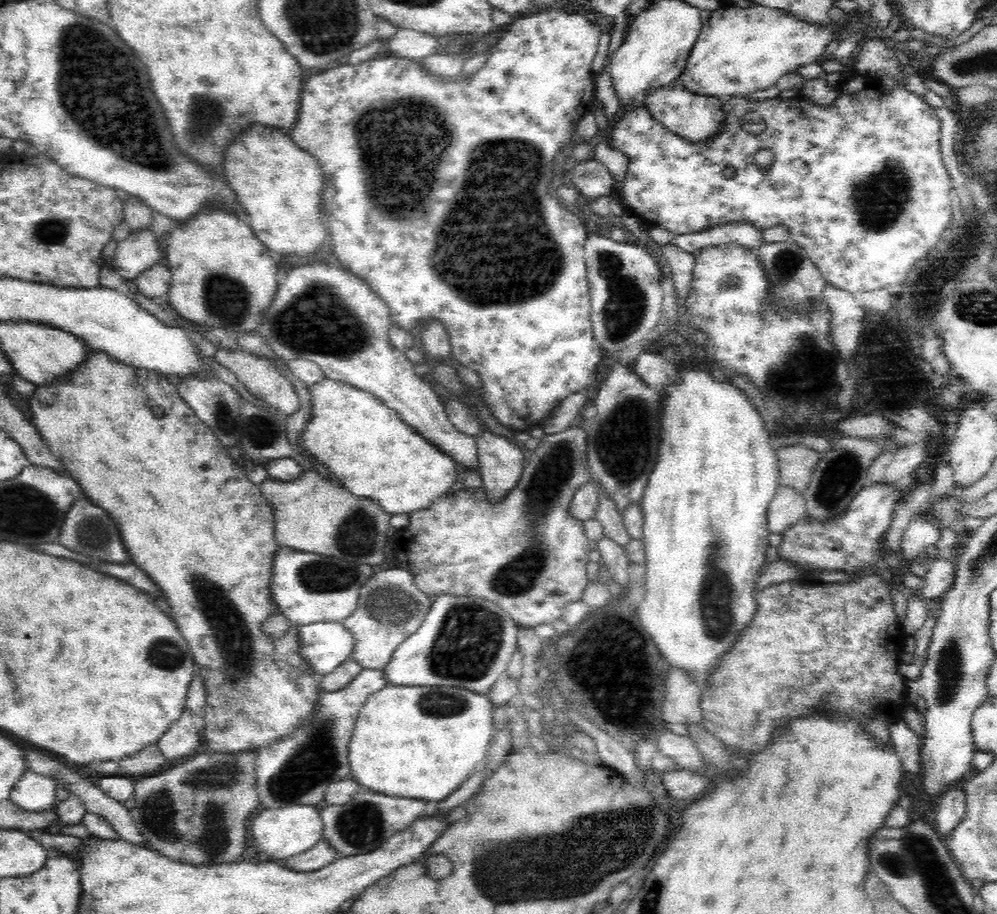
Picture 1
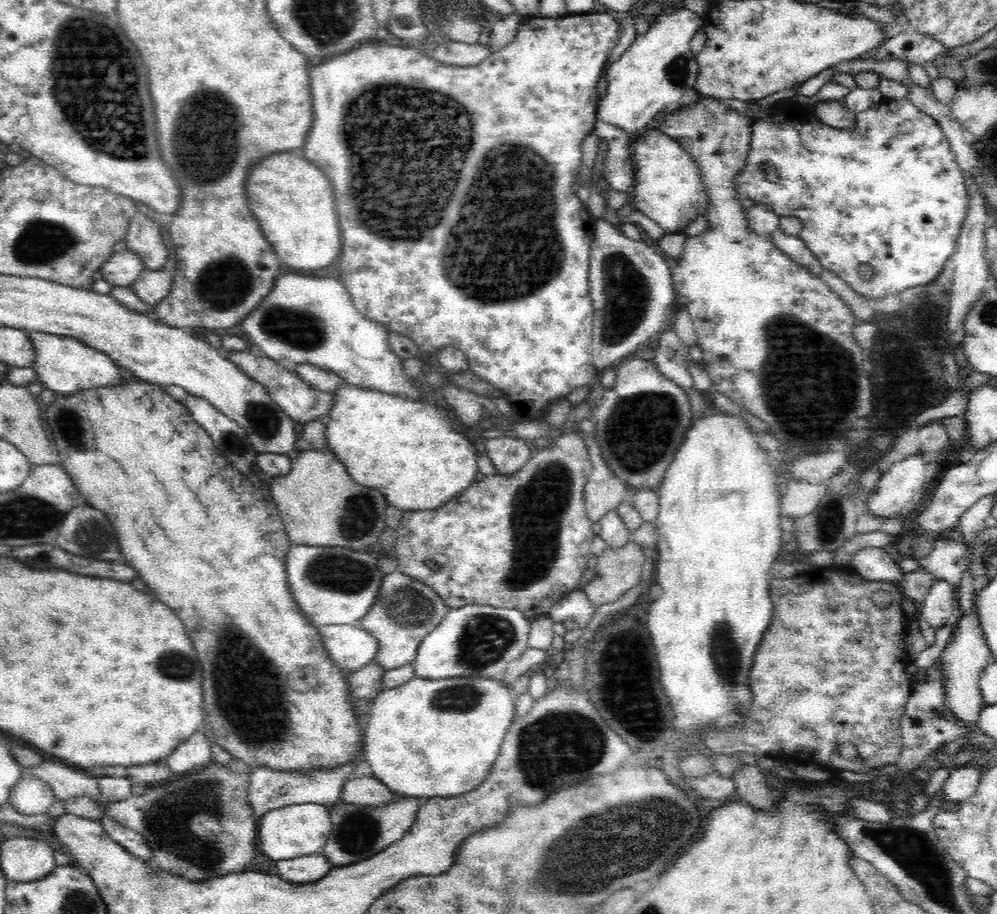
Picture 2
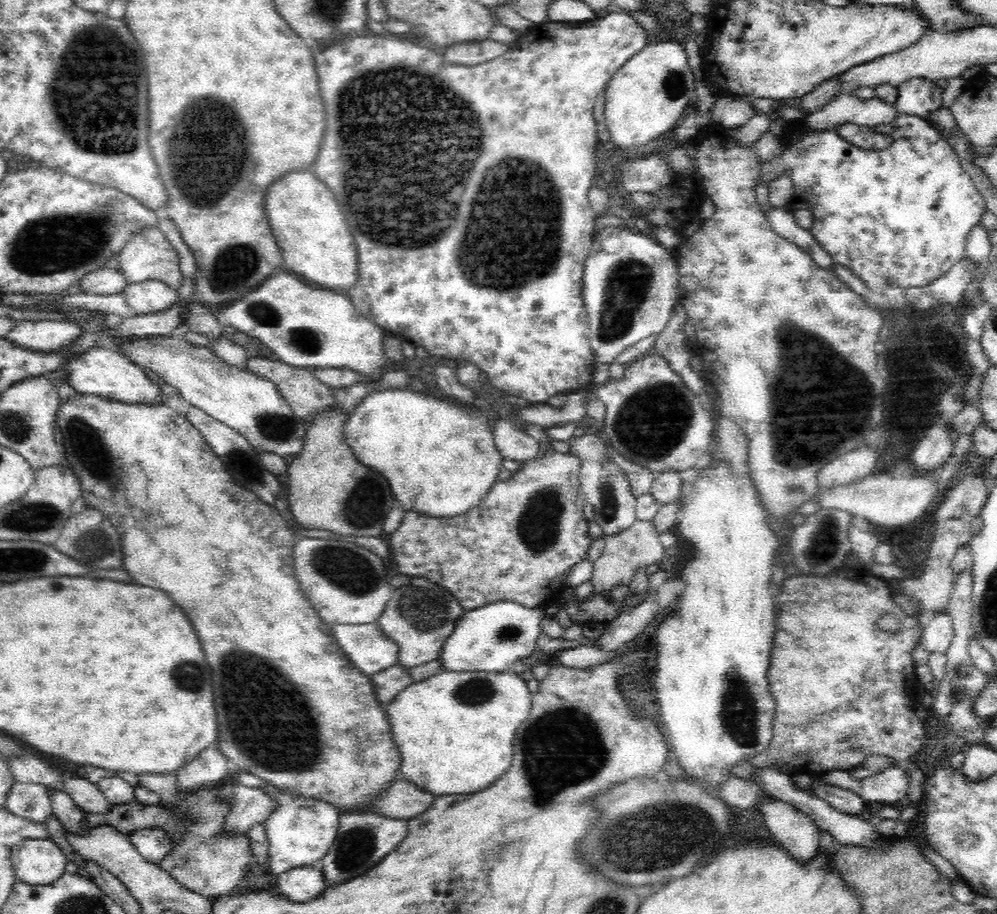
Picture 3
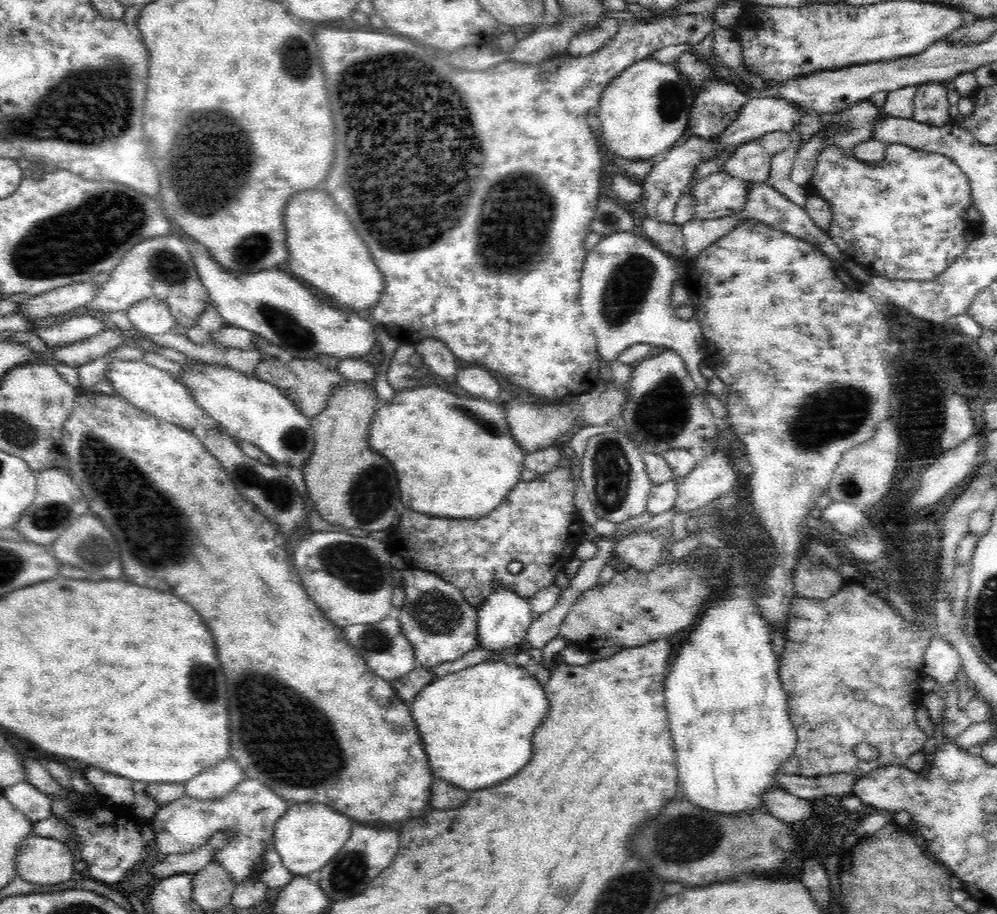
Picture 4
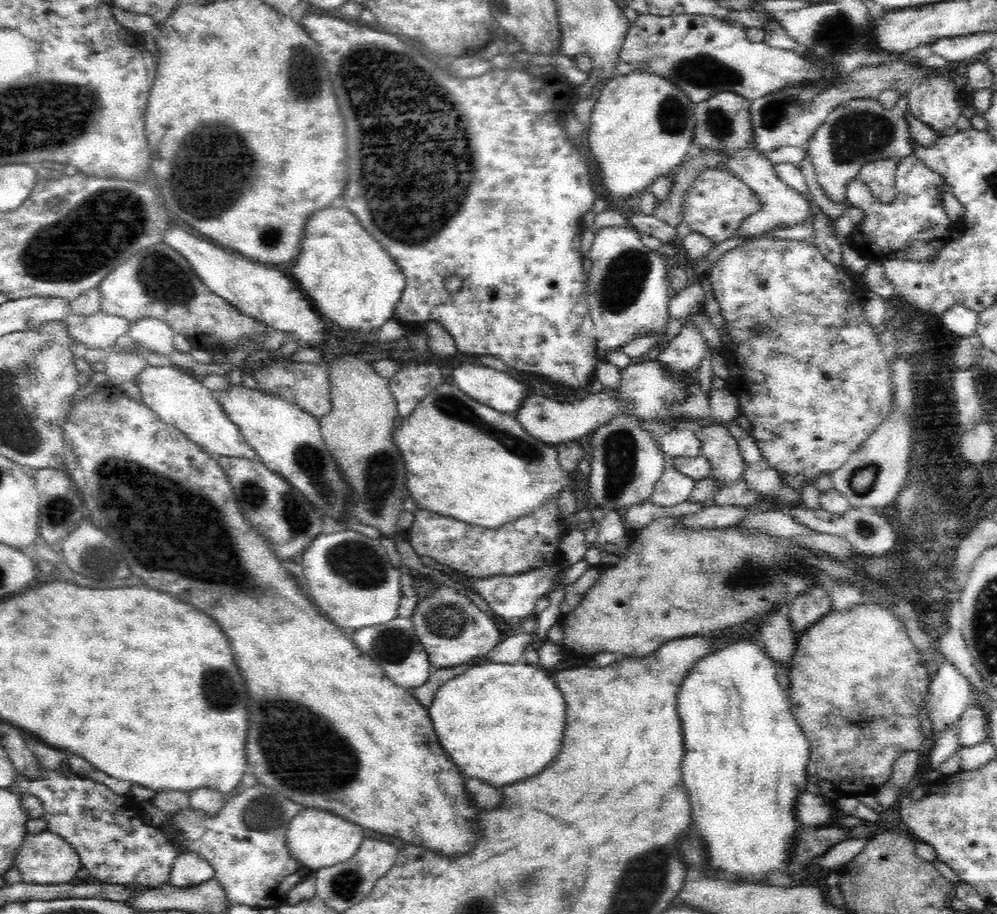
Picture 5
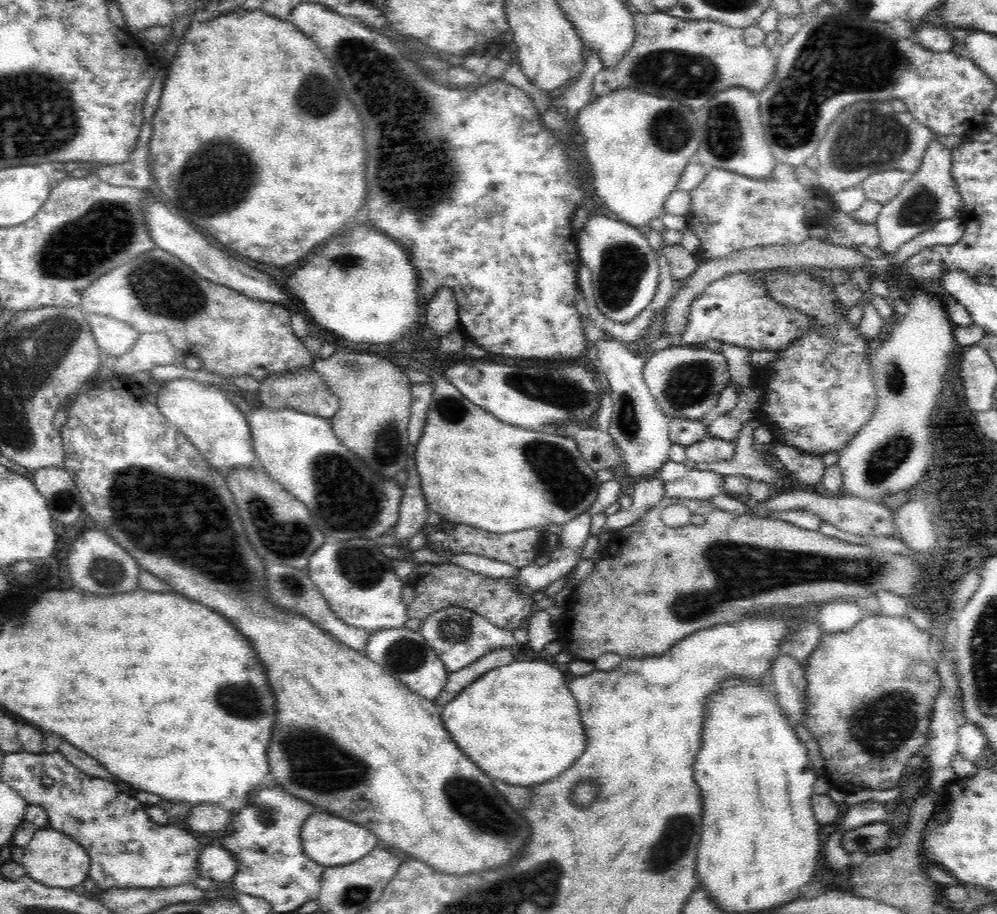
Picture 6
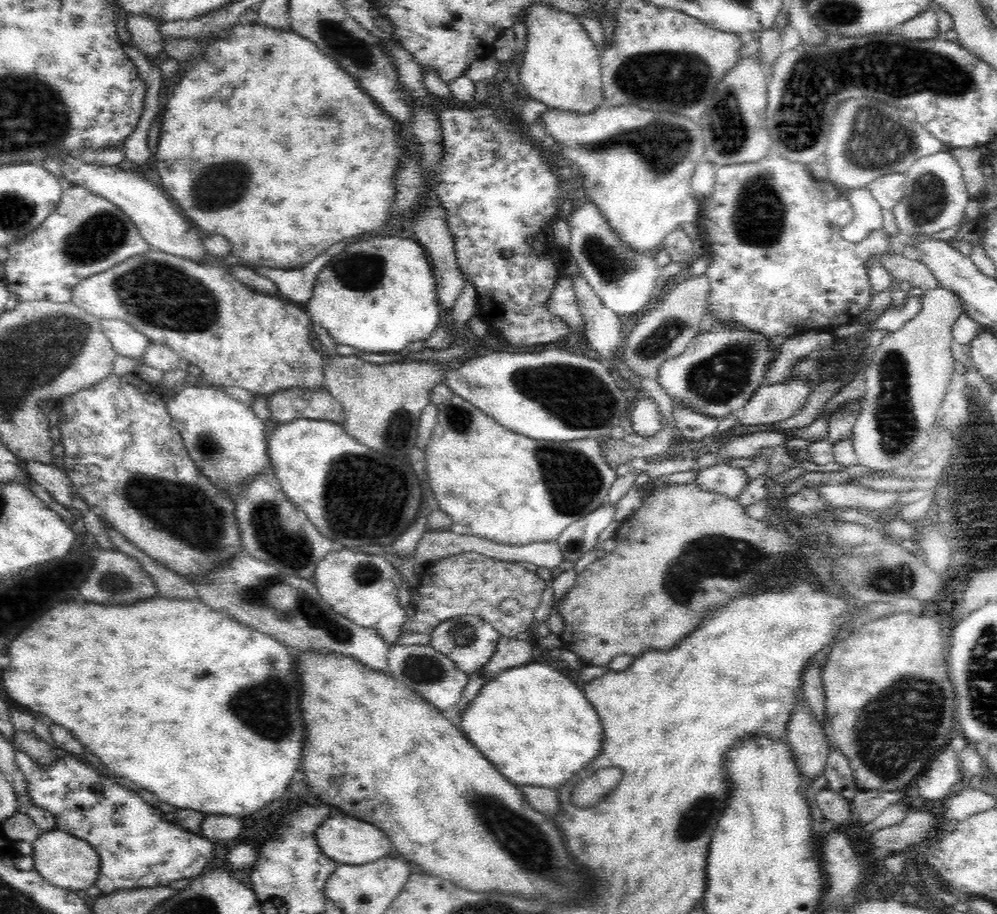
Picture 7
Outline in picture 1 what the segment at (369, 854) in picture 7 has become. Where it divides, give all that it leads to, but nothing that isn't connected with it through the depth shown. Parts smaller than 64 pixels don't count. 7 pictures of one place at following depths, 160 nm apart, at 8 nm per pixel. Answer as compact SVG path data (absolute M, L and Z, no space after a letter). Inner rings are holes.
M295 804L283 808L266 808L260 812L252 824L252 832L261 856L273 860L287 859L318 844L323 840L324 831L320 810L321 806L317 805Z

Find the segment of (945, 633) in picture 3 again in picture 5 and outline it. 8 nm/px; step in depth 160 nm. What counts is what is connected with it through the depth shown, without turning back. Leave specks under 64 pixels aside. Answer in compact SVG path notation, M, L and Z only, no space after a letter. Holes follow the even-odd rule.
M948 660L941 666L929 686L926 704L934 736L946 732L970 707L973 686Z

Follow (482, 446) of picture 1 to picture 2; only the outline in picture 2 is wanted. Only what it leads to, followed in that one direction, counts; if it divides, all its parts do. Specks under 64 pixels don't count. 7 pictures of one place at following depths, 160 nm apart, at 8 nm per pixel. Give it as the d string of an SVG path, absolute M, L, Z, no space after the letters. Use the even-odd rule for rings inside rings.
M494 435L485 444L486 452L500 475L518 472L533 455L525 439Z

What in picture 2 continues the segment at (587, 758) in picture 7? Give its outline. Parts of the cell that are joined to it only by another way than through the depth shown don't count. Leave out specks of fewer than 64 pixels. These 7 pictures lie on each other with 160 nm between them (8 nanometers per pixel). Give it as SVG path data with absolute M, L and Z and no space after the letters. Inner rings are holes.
M414 677L406 684L384 689L372 700L364 730L362 760L374 771L374 778L403 797L450 798L477 790L499 760L504 738L514 720L516 699L504 680Z

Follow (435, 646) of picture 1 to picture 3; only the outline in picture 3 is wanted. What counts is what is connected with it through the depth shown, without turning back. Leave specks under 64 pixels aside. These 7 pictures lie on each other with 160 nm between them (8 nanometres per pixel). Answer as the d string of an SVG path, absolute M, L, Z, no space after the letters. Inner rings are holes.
M496 601L480 608L465 611L458 620L452 636L446 640L440 661L444 671L504 672L516 661L528 658L536 650L540 620L544 616L541 607L526 608L516 601Z

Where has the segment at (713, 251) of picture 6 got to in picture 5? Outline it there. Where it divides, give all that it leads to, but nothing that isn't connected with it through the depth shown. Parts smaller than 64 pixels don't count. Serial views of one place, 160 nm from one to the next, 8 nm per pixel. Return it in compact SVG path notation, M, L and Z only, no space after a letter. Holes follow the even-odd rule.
M710 167L701 172L686 191L683 204L683 221L690 227L691 232L697 232L713 242L713 246L722 244L736 236L740 224L756 214L762 208L760 197L737 175L723 168Z

